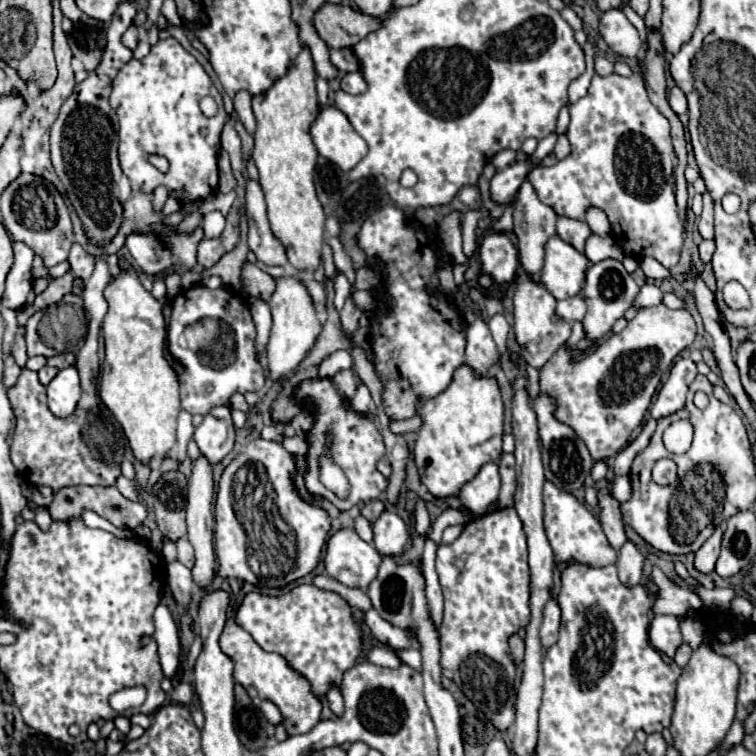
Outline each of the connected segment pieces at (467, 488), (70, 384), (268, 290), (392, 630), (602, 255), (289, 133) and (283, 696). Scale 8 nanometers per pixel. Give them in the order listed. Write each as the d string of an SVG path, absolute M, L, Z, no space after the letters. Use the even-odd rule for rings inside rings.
M489 462L479 470L479 474L471 482L467 482L461 488L457 498L445 498L445 502L451 508L467 506L473 514L485 514L487 508L497 500L499 486L501 486L499 466L495 462Z
M69 366L59 370L59 374L47 386L49 410L59 418L71 416L79 398L81 398L81 386L79 386L77 368Z
M245 262L241 278L245 280L247 296L267 300L273 294L273 290L275 290L275 280L269 274L265 274L263 270L259 270L255 264Z
M371 608L369 612L365 612L363 622L369 626L369 630L375 634L375 638L381 644L391 646L393 650L405 650L405 648L411 646L405 632L401 628L397 628L395 624L389 624L387 620L381 620L381 616L377 616L377 610Z
M593 234L589 240L587 240L587 246L585 246L585 254L587 258L595 264L595 262L601 262L601 260L607 260L607 258L613 258L613 260L623 260L623 250L617 246L617 242L609 236L597 236Z
M303 44L289 72L259 96L253 96L253 114L257 120L253 162L259 168L259 184L265 192L267 212L273 234L285 244L289 262L301 272L315 272L321 262L325 214L317 200L314 184L317 148L309 136L309 126L319 114L315 92L315 64L311 50Z
M235 622L225 624L225 628L221 632L221 638L219 638L219 646L235 664L235 670L233 670L235 682L239 682L251 698L269 700L281 710L281 714L285 718L283 726L287 728L289 736L305 734L319 722L321 700L311 692L309 682L285 662L285 658L281 658L279 654L273 654L273 652L265 652L249 636L249 632L245 632Z

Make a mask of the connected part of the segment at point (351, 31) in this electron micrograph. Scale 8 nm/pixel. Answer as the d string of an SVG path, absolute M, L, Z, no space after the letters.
M323 4L313 16L313 24L329 48L355 46L379 26L375 18L343 4Z

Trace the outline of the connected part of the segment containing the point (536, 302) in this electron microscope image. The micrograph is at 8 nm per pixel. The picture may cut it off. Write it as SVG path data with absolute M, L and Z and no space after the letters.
M519 274L515 280L515 298L513 298L513 330L519 342L525 362L533 368L541 368L557 348L565 344L565 340L571 336L571 324L567 320L561 320L555 314L555 298L541 286L535 284L527 274Z

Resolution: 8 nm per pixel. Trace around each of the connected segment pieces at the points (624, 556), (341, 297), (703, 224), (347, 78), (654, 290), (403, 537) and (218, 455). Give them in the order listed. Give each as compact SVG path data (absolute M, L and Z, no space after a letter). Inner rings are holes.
M627 540L623 546L621 546L621 552L619 552L619 560L617 560L617 570L619 570L619 580L627 586L635 586L641 582L643 578L643 554L637 550L637 546Z
M339 270L339 276L335 278L335 300L333 300L333 304L335 304L335 308L337 308L337 310L341 310L341 308L343 308L345 298L349 296L349 292L351 292L351 284L349 284L347 276Z
M705 192L703 194L703 214L699 216L699 234L705 240L713 238L713 198Z
M351 72L341 78L341 90L347 94L361 94L361 92L365 92L365 88L367 88L367 84L359 72Z
M645 284L639 292L639 296L635 298L635 306L639 306L639 308L657 306L661 300L663 300L663 292L653 284Z
M383 512L373 524L373 546L381 556L401 556L409 544L407 524L395 512Z
M229 406L213 408L203 422L195 428L195 442L201 450L201 456L209 460L209 464L221 462L235 444L235 426L231 422Z

